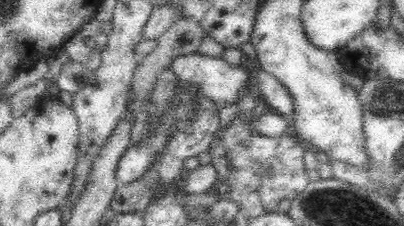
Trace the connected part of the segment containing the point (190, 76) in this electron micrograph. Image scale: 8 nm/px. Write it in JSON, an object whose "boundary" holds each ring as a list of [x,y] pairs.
{"boundary":[[[198,52],[185,54],[176,57],[168,69],[180,82],[192,85],[212,99],[217,107],[226,105],[226,103],[237,103],[248,87],[248,73],[240,66],[228,64],[221,57],[208,57]]]}

